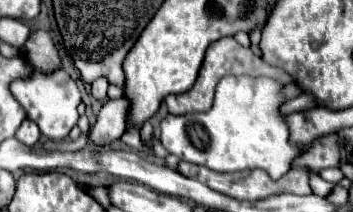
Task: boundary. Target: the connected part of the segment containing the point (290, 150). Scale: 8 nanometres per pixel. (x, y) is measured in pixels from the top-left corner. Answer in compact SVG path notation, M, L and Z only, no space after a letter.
M226 75L220 79L216 87L216 97L214 105L206 113L188 113L188 115L168 115L162 121L162 145L166 147L168 153L174 153L178 159L184 159L188 163L204 165L212 171L216 169L262 169L266 171L274 181L282 175L286 175L298 159L304 149L298 145L290 145L290 129L286 125L286 115L280 111L282 103L286 101L284 93L284 83L278 83L268 77L234 77Z

